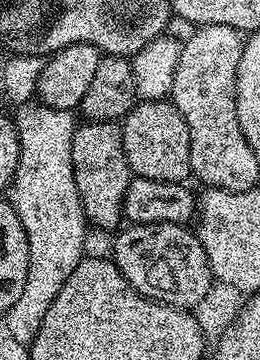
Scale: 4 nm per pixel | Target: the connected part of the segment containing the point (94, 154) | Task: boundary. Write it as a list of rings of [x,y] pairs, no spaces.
[[[98,119],[82,124],[82,127],[80,124],[74,130],[71,141],[71,165],[75,173],[75,185],[79,189],[86,220],[92,226],[94,223],[95,226],[112,232],[122,226],[125,214],[123,201],[131,178],[127,157],[123,153],[121,128],[116,122]]]

